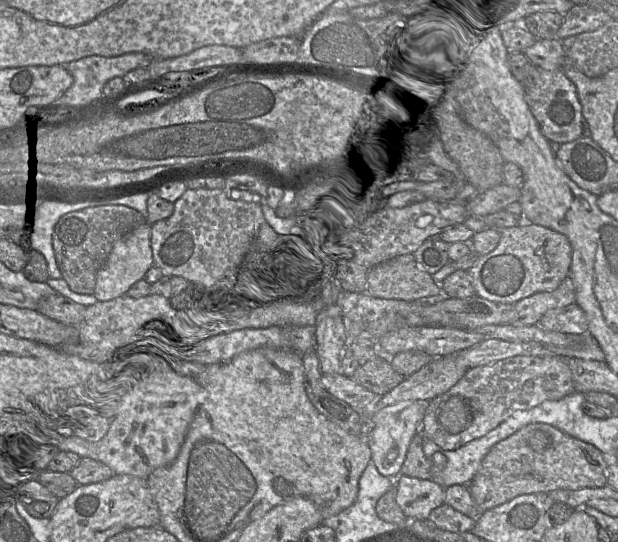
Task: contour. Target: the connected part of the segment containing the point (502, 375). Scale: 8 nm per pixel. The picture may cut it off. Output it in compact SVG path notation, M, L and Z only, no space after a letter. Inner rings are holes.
M549 355L514 356L495 363L468 368L462 378L447 393L429 401L422 419L422 435L441 449L456 450L495 429L517 410L527 410L547 400L559 400L574 393L572 371L567 357ZM451 396L464 398L471 408L469 426L458 434L443 429L437 417L437 408Z

